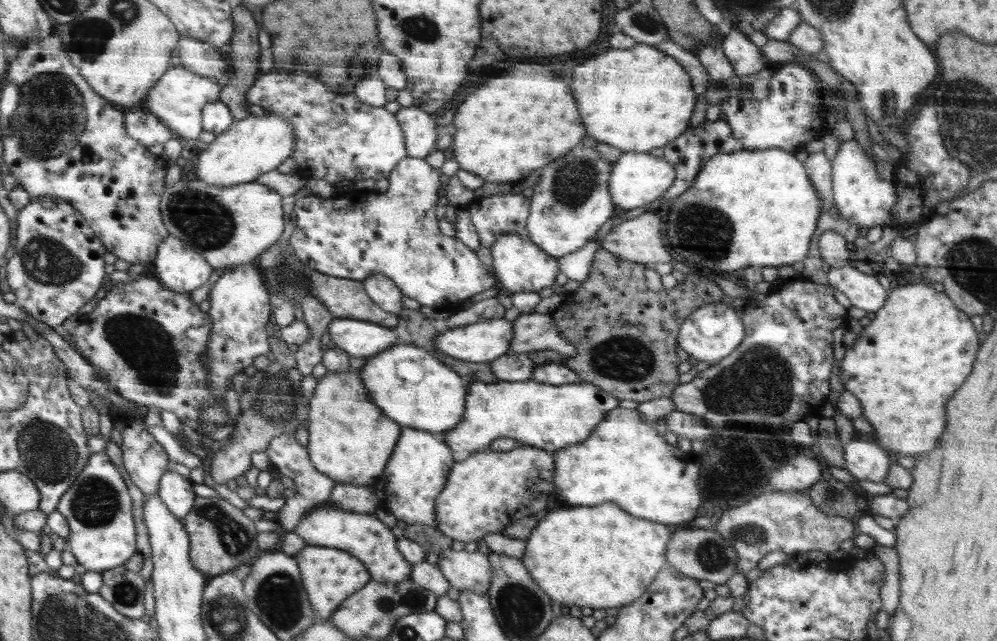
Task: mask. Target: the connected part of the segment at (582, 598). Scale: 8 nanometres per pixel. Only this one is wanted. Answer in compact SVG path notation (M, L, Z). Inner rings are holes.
M606 502L594 507L562 508L550 512L532 530L525 553L519 560L530 577L558 606L588 606L596 608L620 608L634 603L652 584L658 572L667 566L665 550L674 527L646 519L638 519L620 509L616 502Z

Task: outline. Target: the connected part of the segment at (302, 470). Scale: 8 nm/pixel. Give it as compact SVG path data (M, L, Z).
M277 436L277 438L272 440L270 446L268 446L268 455L274 466L274 470L280 475L292 478L294 481L293 489L296 490L296 497L286 500L284 507L277 512L276 519L280 523L280 526L282 526L283 531L290 533L300 523L300 519L304 517L306 511L310 511L330 499L330 493L337 485L337 482L332 480L330 476L326 476L314 468L307 448L298 443L297 436Z

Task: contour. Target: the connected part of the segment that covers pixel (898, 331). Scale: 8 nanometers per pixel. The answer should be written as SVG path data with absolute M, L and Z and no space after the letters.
M927 281L902 285L888 291L882 309L848 346L840 361L839 378L845 390L860 401L861 417L871 424L876 443L885 450L915 457L936 446L936 440L946 426L944 404L972 372L978 346L980 340L974 324L942 289Z

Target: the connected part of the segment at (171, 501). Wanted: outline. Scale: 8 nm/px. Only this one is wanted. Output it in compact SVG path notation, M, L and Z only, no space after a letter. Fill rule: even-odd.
M167 469L160 479L157 495L169 506L174 517L184 520L196 504L197 496L192 488L192 480Z

